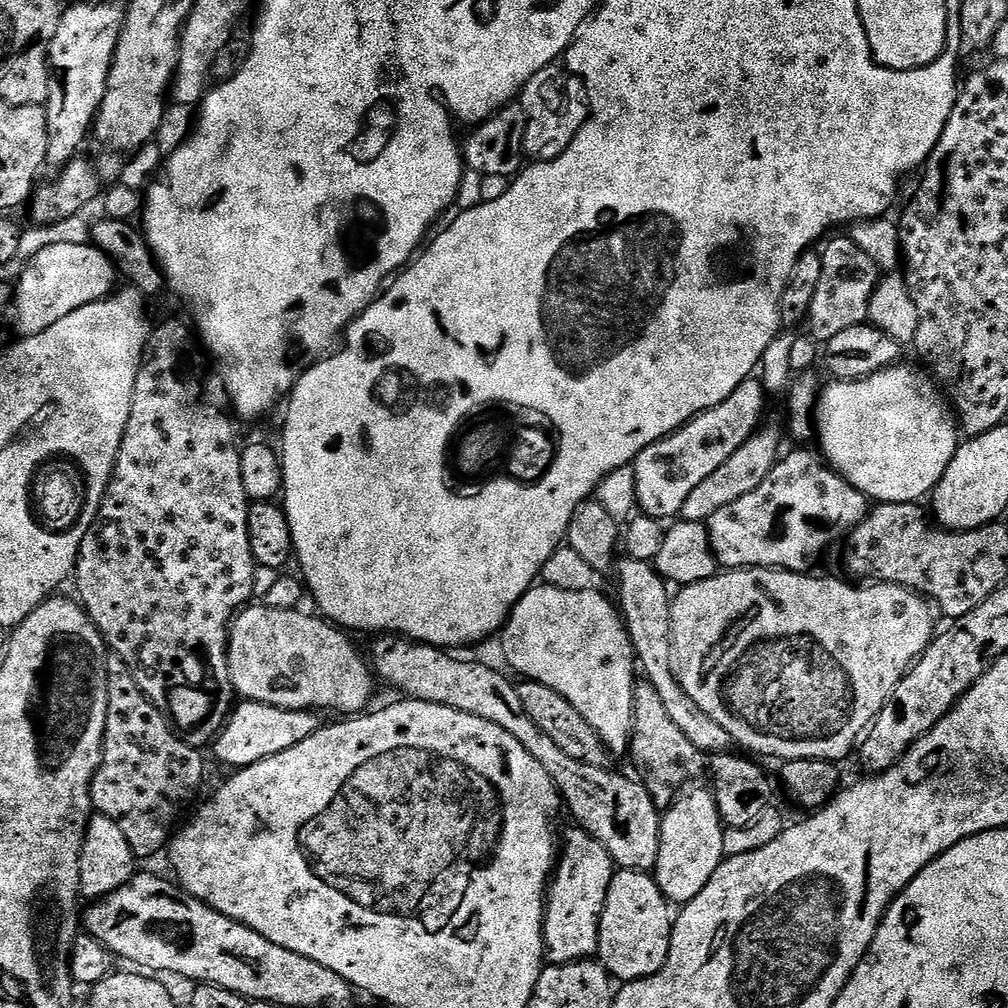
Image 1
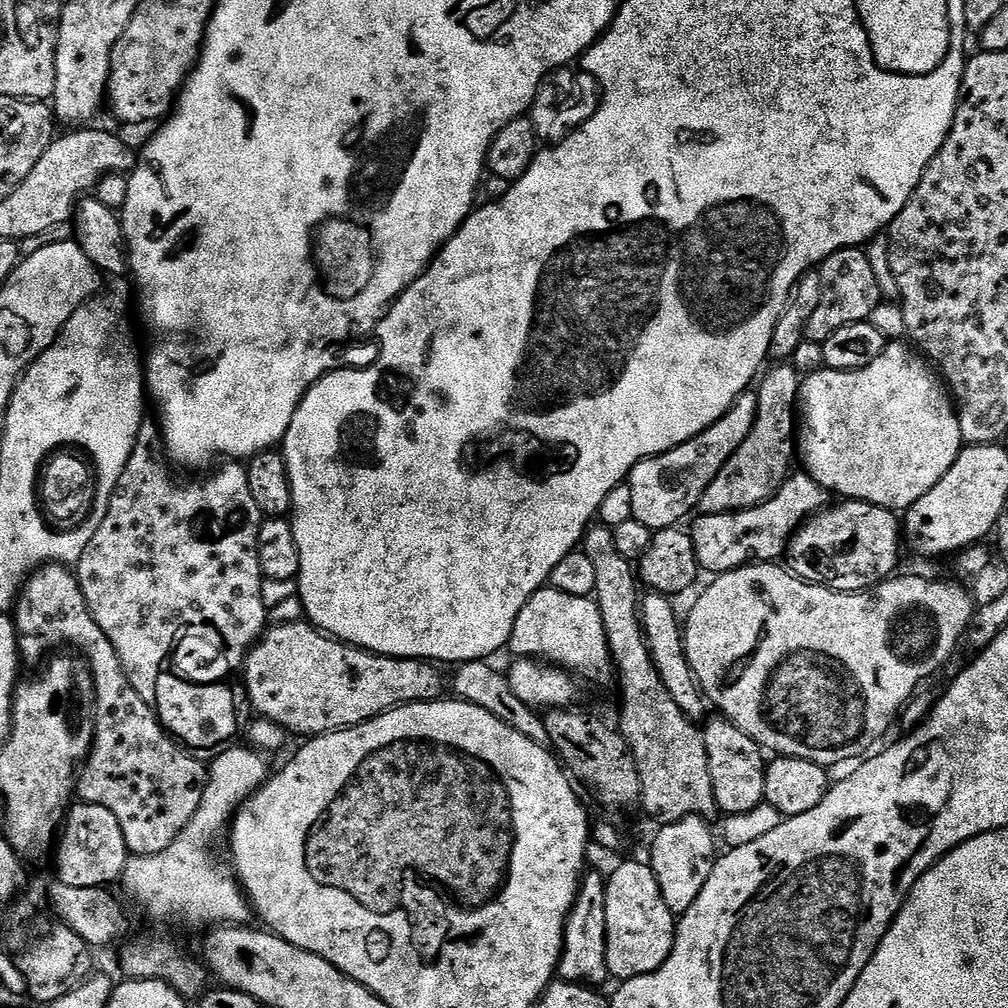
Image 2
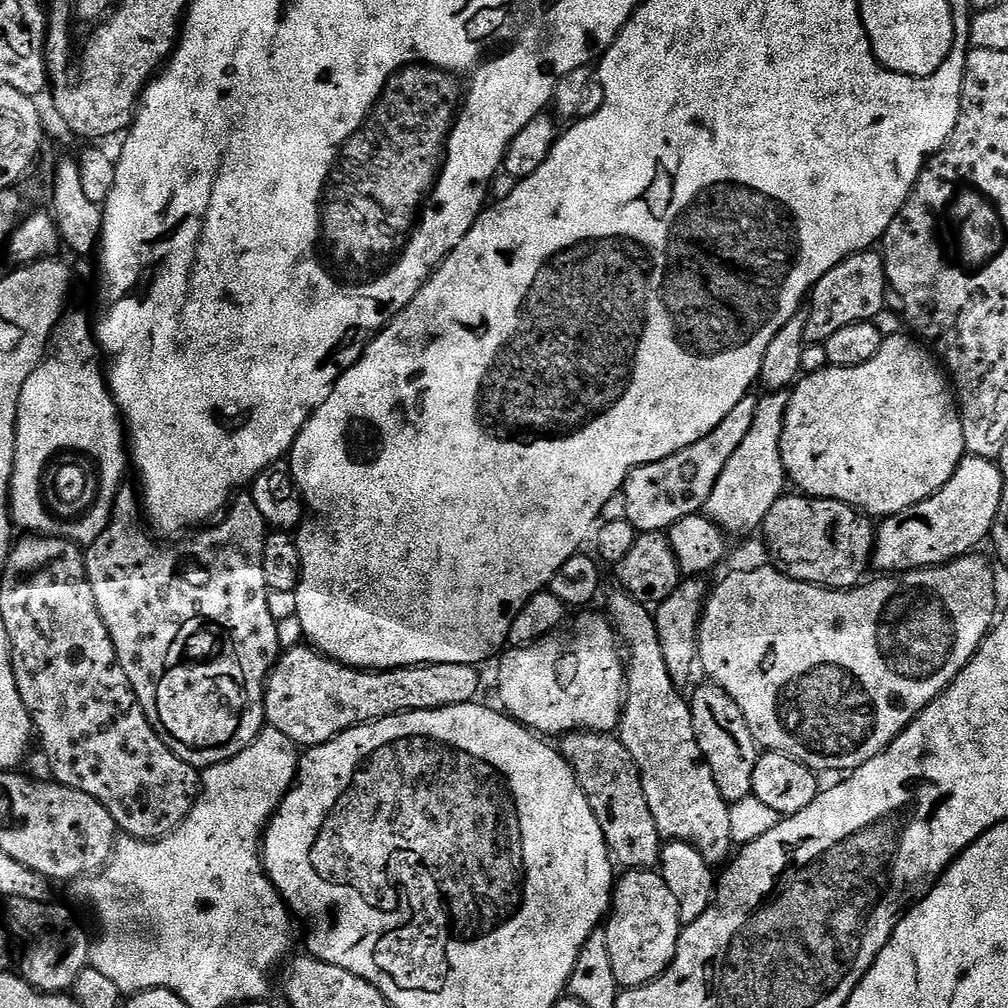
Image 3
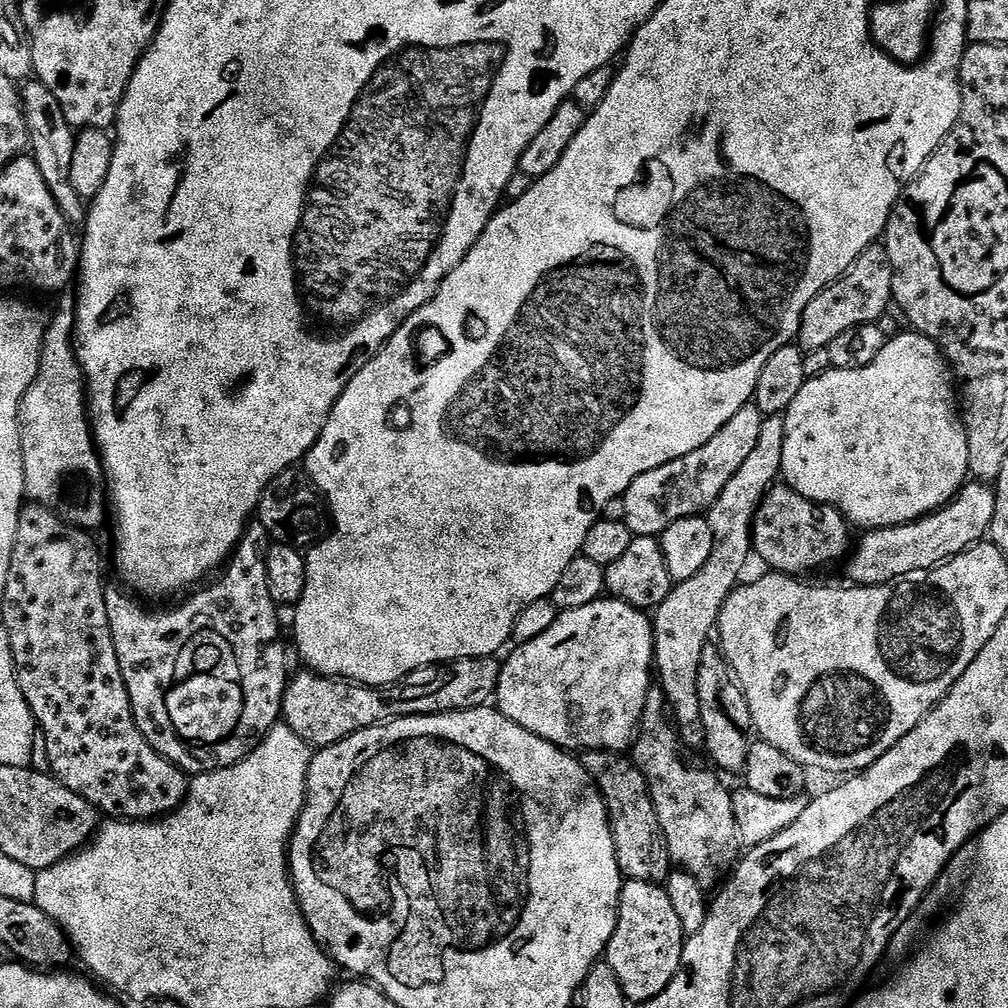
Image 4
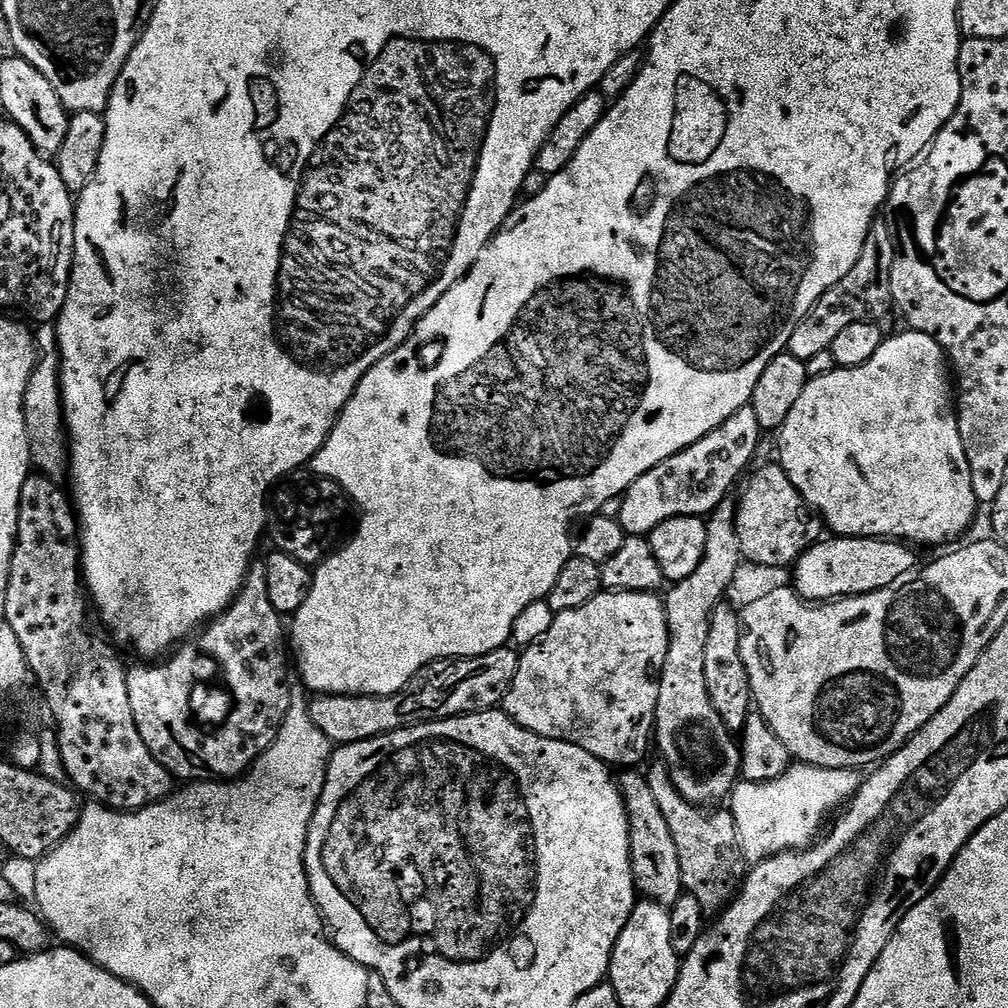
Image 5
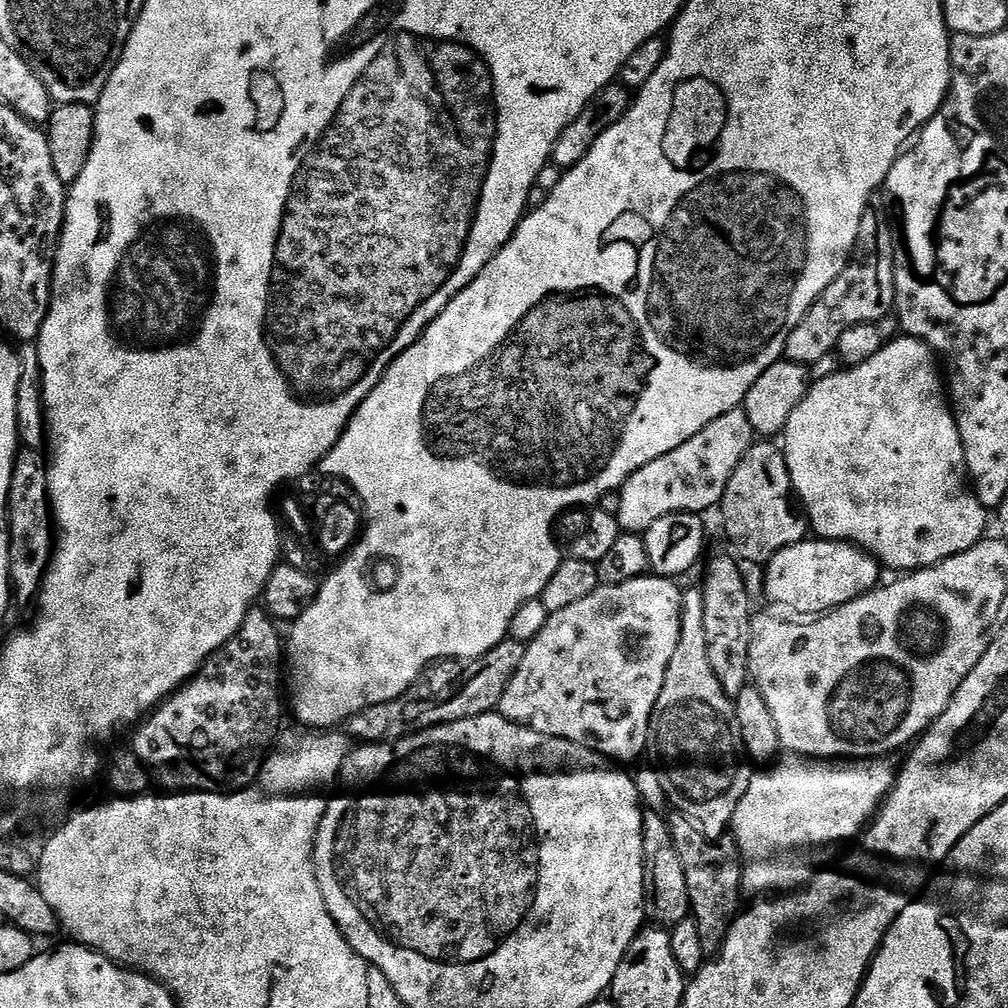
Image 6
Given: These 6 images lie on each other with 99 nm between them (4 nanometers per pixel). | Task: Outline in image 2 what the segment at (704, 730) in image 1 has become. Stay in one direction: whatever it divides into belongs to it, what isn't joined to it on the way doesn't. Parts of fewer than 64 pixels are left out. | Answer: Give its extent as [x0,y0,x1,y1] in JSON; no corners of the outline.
[639,591,710,722]

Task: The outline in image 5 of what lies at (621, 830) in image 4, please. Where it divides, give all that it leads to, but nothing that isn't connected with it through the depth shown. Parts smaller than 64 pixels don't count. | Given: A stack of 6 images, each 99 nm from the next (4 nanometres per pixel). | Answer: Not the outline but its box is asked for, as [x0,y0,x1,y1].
[618,770,685,909]

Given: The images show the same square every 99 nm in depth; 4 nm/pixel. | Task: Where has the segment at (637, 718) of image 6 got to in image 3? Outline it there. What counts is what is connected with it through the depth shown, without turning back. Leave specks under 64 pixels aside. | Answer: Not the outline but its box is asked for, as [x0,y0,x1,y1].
[496,611,626,738]

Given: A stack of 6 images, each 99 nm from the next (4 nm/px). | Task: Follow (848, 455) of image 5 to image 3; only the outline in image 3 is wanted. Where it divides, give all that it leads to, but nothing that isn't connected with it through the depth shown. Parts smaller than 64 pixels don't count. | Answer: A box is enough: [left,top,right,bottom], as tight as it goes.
[782,334,966,518]

